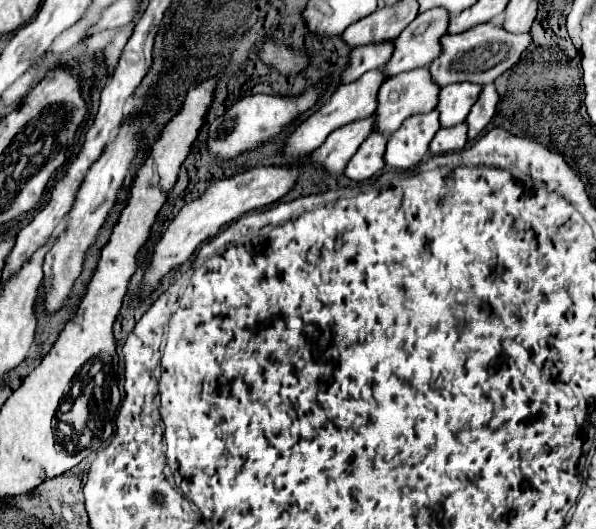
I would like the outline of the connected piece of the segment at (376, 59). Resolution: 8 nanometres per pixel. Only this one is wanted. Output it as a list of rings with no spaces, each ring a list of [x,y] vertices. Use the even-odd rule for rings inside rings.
[[[391,40],[383,44],[367,44],[363,48],[355,48],[351,52],[351,60],[343,70],[343,82],[357,80],[361,74],[373,68],[383,68],[383,64],[391,58]]]

